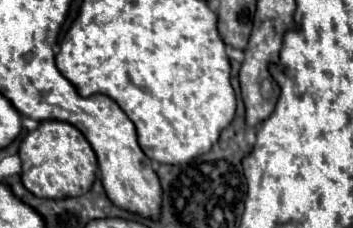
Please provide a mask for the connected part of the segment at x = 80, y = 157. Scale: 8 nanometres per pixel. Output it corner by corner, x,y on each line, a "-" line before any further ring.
47,120
33,132
29,132
19,148
19,156
23,162
21,180
29,192
39,198
73,198
91,190
97,176
97,158
87,142
87,138
71,124

